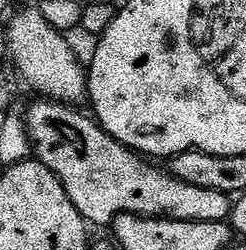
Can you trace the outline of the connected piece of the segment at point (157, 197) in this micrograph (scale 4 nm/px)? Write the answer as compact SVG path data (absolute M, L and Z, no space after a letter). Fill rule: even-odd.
M55 100L39 101L26 110L35 157L58 176L74 208L78 208L84 221L93 227L107 227L123 214L169 218L175 222L222 222L229 217L229 195L214 192L214 188L186 184L167 169L159 170L156 167L159 165L111 138L99 122L87 113L84 115L75 105Z

